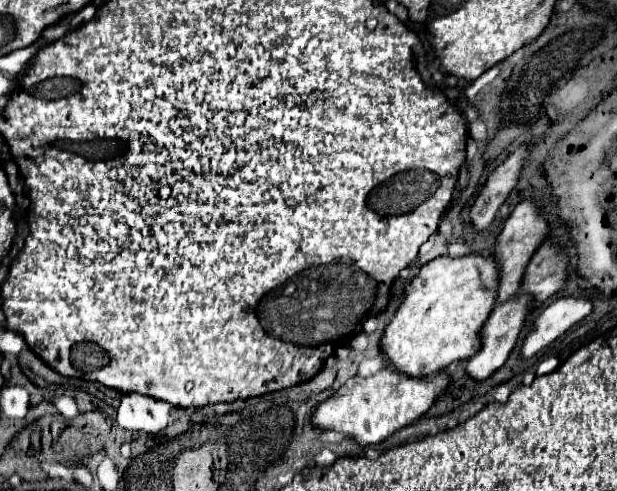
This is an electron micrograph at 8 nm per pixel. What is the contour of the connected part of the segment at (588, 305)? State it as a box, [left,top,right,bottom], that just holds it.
[522,297,594,359]

